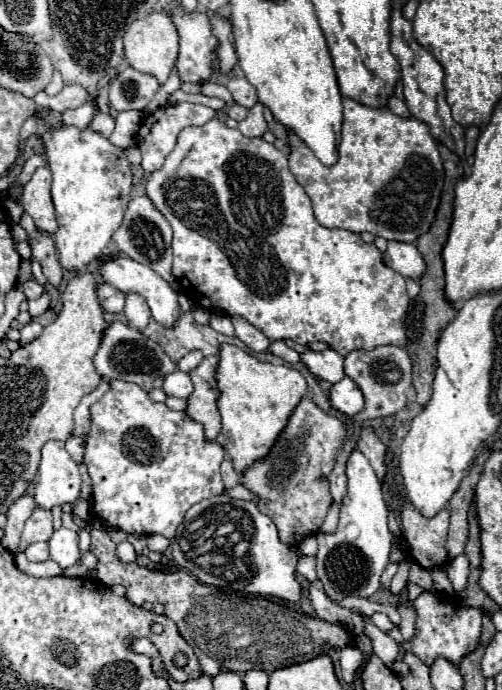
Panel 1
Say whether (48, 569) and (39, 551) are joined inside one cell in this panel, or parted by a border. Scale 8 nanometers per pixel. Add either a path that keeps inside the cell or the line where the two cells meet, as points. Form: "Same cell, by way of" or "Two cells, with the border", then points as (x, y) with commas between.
Two cells, with the border (24, 554), (29, 560), (31, 560), (31, 562), (39, 563), (50, 559)

